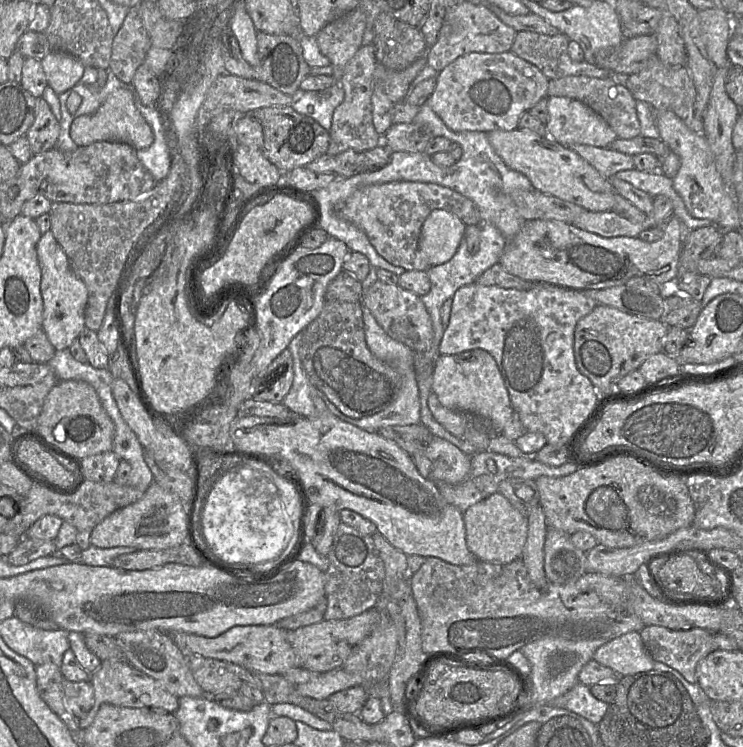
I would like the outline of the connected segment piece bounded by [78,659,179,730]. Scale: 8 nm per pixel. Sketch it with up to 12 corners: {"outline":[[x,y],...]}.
{"outline":[[127,661],[90,674],[94,705],[90,727],[103,704],[175,713],[179,698]]}

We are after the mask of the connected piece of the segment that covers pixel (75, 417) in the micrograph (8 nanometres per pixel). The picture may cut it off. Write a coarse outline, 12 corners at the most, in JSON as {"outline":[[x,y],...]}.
{"outline":[[92,385],[52,387],[37,421],[81,459],[113,450],[115,424]]}

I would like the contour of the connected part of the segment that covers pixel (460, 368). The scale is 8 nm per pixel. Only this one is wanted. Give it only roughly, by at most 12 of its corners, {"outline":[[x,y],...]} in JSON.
{"outline":[[440,355],[432,392],[502,433],[514,412],[494,358]]}

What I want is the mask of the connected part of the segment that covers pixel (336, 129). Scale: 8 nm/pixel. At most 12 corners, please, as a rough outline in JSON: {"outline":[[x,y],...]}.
{"outline":[[363,45],[341,78],[327,154],[382,143],[372,119],[375,49]]}

